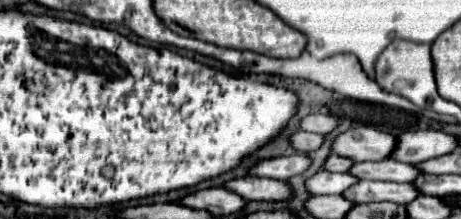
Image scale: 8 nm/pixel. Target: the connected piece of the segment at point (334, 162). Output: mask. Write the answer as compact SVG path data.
M332 153L332 155L328 157L324 169L326 169L326 171L336 171L336 173L346 173L352 165L354 165L354 161L350 161L348 157L338 157L338 155Z

